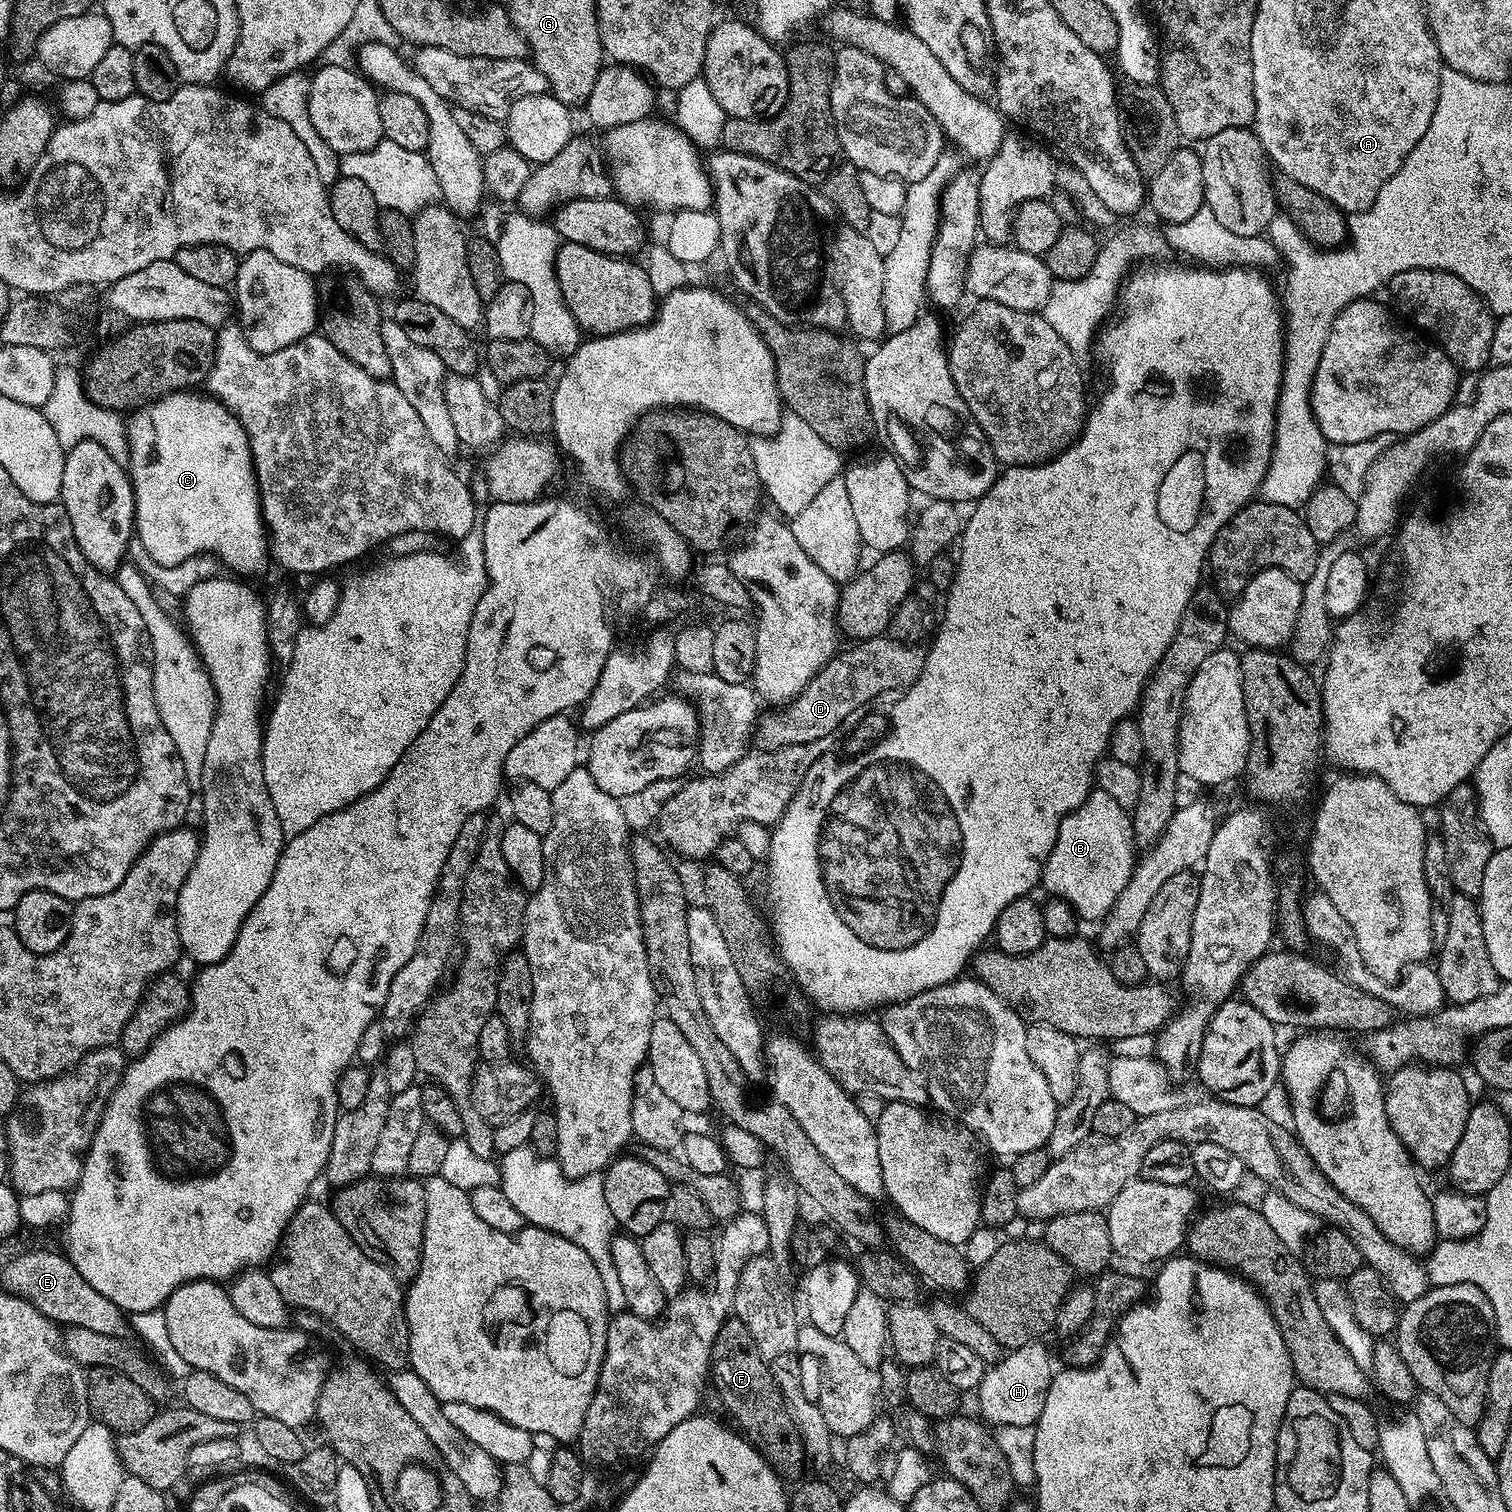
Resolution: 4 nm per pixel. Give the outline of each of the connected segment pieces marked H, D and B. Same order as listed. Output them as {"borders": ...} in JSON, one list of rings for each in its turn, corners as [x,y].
{"borders":[[[[1043,1343],[1027,1344],[1013,1348],[1001,1355],[995,1364],[985,1371],[978,1389],[980,1412],[989,1425],[996,1428],[1004,1426],[1032,1426],[1042,1414],[1046,1394],[1052,1385],[1054,1367],[1052,1356],[1043,1348]]],[[[888,634],[862,640],[848,647],[852,648],[845,647],[837,651],[831,662],[804,687],[796,700],[791,700],[779,710],[769,711],[772,712],[769,716],[759,717],[754,733],[757,749],[773,752],[786,746],[818,742],[818,738],[835,737],[842,722],[846,722],[846,718],[850,718],[858,706],[879,701],[887,697],[884,696],[887,692],[896,694],[909,688],[924,672],[925,649],[915,643],[895,640]]],[[[1093,790],[1082,802],[1082,806],[1076,808],[1060,823],[1058,838],[1050,850],[1050,854],[1044,863],[1042,873],[1042,888],[1049,893],[1049,897],[1064,900],[1072,905],[1077,917],[1081,921],[1097,920],[1103,921],[1108,912],[1118,902],[1118,894],[1126,890],[1126,882],[1130,882],[1132,869],[1138,863],[1138,849],[1136,837],[1132,835],[1132,818],[1129,809],[1118,806],[1110,794],[1099,790]]]]}

